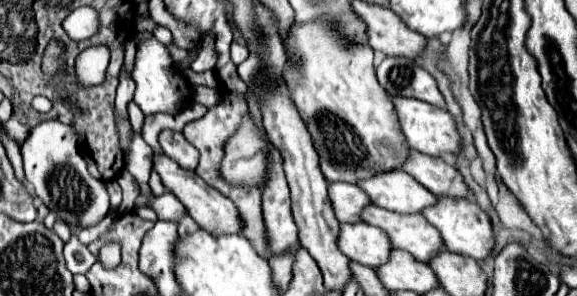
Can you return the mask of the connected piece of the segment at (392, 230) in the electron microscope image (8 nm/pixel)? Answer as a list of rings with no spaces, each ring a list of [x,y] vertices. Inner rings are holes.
[[[367,205],[361,211],[361,219],[383,229],[395,249],[409,251],[417,261],[429,263],[429,259],[441,251],[441,237],[437,229],[419,213],[403,215],[377,205]]]

